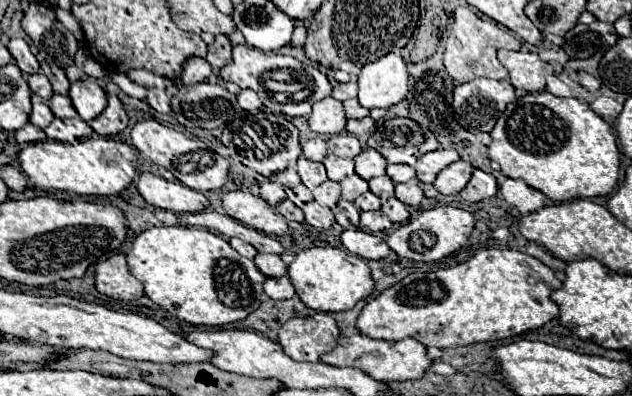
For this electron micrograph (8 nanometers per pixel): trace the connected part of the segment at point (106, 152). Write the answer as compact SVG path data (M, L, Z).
M87 138L75 144L55 140L27 144L19 152L25 176L43 190L65 190L81 196L111 196L123 192L137 176L139 152L111 138Z

